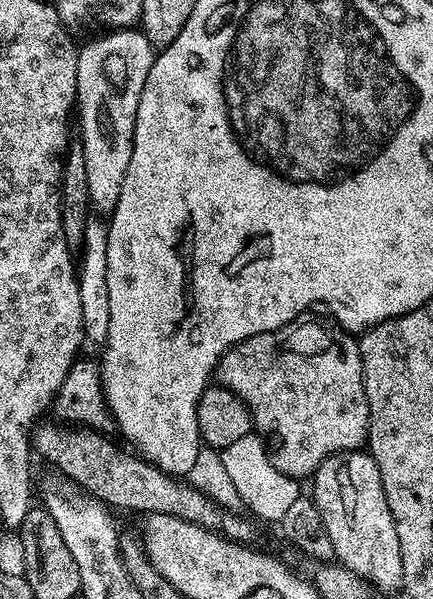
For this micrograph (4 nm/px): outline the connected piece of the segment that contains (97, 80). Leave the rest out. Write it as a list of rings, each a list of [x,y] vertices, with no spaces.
[[[139,28],[118,29],[96,35],[93,41],[79,46],[76,54],[76,104],[75,112],[80,113],[80,141],[78,148],[84,152],[86,165],[86,187],[88,204],[103,215],[110,215],[118,203],[122,191],[122,179],[132,154],[134,123],[138,115],[138,99],[142,99],[142,87],[146,87],[146,75],[150,75],[154,50]]]

